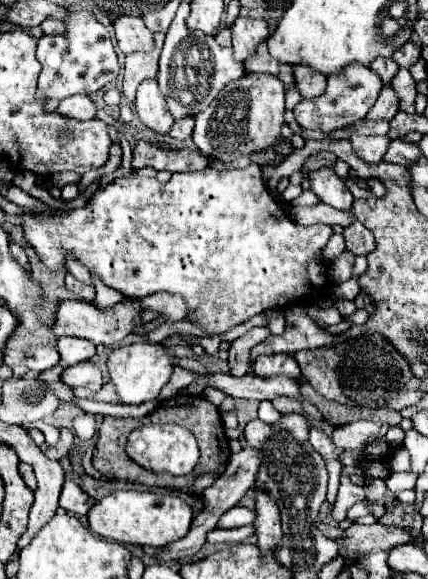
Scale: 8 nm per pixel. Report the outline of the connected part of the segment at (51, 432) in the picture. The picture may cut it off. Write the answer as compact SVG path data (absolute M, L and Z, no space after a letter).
M37 421L34 422L33 424L23 425L23 428L25 428L26 430L30 430L31 428L37 428L41 430L45 436L45 442L50 446L55 446L59 441L60 437L59 429L50 425L46 425L42 421Z

